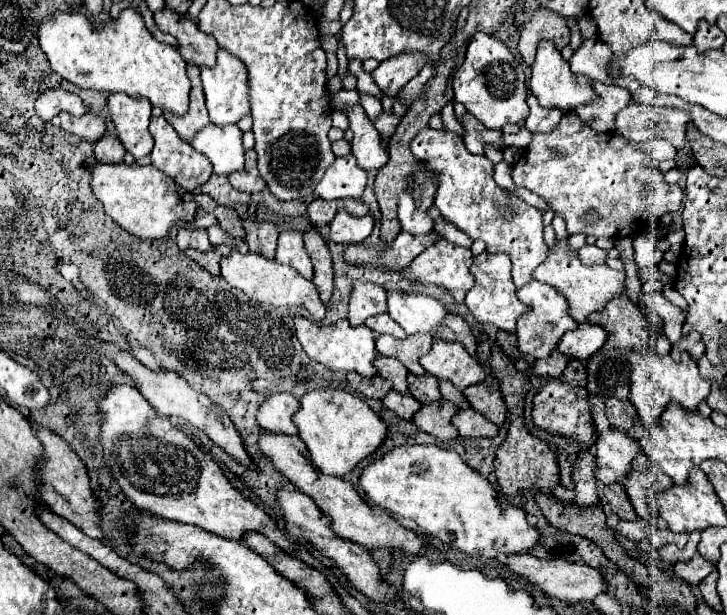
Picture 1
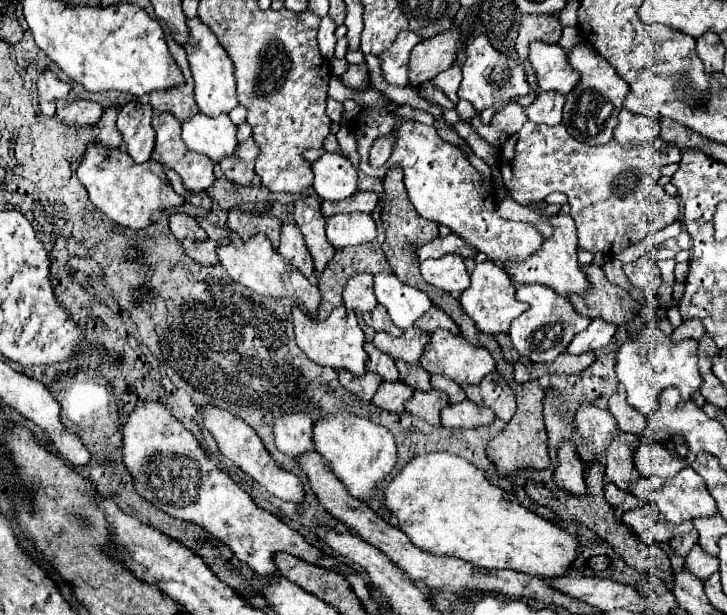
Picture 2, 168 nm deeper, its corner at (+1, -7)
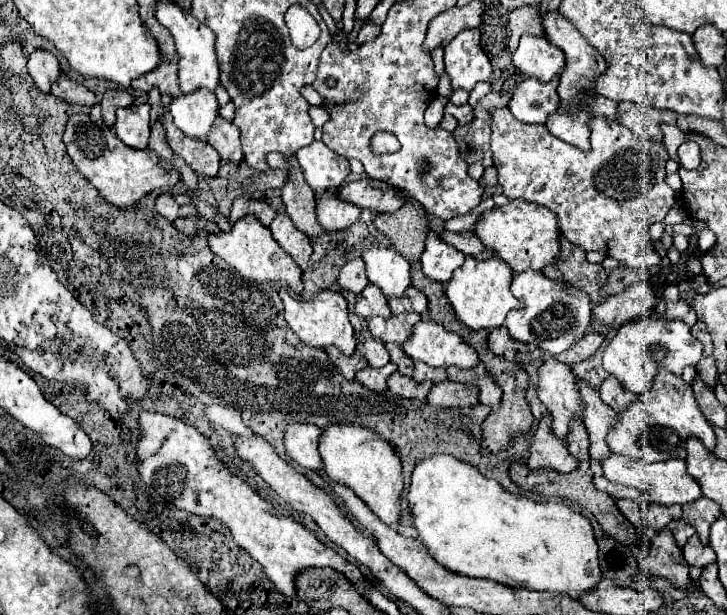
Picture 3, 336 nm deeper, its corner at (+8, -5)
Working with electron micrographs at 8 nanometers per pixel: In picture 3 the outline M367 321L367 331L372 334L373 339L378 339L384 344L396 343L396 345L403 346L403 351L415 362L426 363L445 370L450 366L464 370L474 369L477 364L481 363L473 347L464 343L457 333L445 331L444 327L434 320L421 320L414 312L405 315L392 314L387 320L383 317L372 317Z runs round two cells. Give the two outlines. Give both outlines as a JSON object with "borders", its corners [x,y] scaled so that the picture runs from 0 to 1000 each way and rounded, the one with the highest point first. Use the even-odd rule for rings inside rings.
{"borders":[[[[569,507],[557,512],[541,512],[536,519],[527,515],[512,515],[505,520],[508,538],[513,551],[520,551],[528,559],[545,558],[545,561],[556,563],[567,546],[567,533],[575,522],[579,522],[576,512]]],[[[590,519],[572,525],[554,571],[571,589],[612,602],[619,595],[652,600],[662,590],[651,564],[638,558],[629,541],[612,538],[605,525]]]]}

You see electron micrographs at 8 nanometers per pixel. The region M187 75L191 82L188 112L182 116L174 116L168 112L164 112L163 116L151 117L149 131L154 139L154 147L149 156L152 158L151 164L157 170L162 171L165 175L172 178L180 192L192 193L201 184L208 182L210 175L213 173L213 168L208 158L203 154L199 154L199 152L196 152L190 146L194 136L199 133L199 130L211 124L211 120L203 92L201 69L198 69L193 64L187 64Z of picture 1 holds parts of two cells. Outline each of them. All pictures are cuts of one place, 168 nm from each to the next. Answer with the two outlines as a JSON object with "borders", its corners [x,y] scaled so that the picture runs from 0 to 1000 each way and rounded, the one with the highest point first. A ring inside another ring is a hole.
{"borders":[[[[257,104],[257,122],[263,133],[259,182],[250,189],[239,189],[231,182],[224,185],[231,200],[242,210],[246,224],[261,234],[274,211],[290,202],[290,195],[279,150],[276,112],[265,104]]],[[[210,189],[205,202],[205,213],[212,226],[212,239],[205,254],[209,257],[208,267],[237,289],[243,299],[248,312],[263,312],[276,299],[282,299],[293,281],[292,268],[286,257],[270,247],[257,231],[250,229],[231,195],[224,189]]]]}

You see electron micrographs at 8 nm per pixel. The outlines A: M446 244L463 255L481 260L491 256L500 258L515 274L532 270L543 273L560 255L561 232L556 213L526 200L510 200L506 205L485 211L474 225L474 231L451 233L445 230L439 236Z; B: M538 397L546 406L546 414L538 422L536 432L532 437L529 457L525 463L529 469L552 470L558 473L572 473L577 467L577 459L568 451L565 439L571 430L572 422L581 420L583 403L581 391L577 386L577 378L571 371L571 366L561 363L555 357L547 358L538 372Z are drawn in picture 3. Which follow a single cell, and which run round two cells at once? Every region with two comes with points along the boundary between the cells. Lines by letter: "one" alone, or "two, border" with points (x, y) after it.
A: two, border (474, 231), (480, 242), (492, 254)
B: two, border (548, 411), (551, 432), (557, 438), (564, 440)

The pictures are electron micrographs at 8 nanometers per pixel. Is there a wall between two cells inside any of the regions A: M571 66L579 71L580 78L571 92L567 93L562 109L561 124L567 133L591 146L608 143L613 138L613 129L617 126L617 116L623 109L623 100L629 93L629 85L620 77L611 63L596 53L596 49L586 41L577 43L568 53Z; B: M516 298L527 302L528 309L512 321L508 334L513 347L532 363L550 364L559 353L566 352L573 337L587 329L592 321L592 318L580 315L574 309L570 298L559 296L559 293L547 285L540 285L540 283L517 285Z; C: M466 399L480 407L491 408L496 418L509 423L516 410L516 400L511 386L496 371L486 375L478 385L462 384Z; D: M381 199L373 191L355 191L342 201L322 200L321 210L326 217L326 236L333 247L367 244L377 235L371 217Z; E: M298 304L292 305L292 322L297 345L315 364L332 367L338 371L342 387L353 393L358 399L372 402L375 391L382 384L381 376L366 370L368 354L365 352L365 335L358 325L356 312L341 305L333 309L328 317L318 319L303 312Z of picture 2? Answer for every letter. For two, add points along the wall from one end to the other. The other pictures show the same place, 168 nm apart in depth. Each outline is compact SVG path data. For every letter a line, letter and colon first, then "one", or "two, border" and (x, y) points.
A: one
B: one
C: one
D: two, border (370, 214), (363, 211), (337, 212), (326, 218)
E: two, border (366, 370), (363, 373), (351, 373), (346, 368), (343, 368), (338, 372)

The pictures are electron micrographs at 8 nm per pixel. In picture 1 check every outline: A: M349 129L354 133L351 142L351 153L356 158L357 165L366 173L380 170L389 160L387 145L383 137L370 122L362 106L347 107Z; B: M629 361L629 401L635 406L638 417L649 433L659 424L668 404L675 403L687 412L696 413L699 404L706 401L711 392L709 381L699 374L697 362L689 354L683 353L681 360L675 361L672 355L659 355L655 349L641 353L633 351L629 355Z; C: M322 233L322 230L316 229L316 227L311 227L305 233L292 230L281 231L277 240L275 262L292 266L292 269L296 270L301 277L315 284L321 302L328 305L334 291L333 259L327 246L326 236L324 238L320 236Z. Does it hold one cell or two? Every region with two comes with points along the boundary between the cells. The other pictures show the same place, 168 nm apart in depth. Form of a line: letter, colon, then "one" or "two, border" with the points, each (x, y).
A: one
B: one
C: two, border (303, 233), (302, 242), (312, 265), (311, 280)

